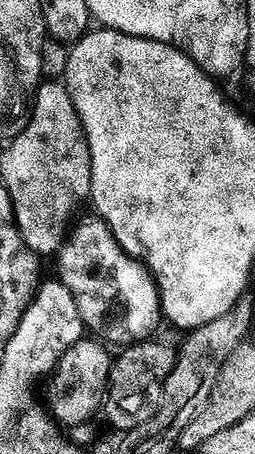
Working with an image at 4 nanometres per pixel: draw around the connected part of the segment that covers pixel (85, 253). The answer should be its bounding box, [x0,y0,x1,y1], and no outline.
[58,216,161,344]

